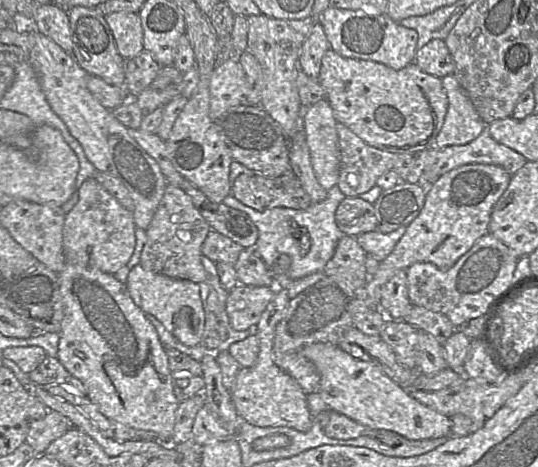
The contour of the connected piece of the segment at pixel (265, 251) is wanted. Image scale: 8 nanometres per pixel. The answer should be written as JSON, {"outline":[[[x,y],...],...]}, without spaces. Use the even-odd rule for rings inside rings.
{"outline":[[[333,186],[331,189],[328,189],[328,196],[326,197],[325,200],[321,201],[321,202],[317,202],[317,203],[313,203],[310,207],[306,208],[306,209],[291,209],[291,208],[285,208],[285,207],[275,207],[275,208],[264,208],[262,210],[258,210],[258,209],[253,209],[249,206],[244,205],[242,202],[240,202],[238,199],[236,199],[233,195],[228,195],[227,197],[225,197],[225,199],[222,201],[225,205],[231,207],[231,208],[235,208],[238,210],[241,210],[243,212],[245,212],[250,219],[254,222],[254,224],[256,225],[257,229],[258,229],[258,239],[257,242],[254,246],[254,248],[246,248],[246,249],[253,249],[254,253],[257,257],[262,258],[263,261],[266,263],[266,265],[268,267],[271,267],[275,264],[275,261],[278,259],[278,257],[282,254],[287,254],[291,257],[291,265],[290,268],[288,270],[288,277],[293,279],[293,280],[297,280],[297,279],[301,279],[304,278],[308,275],[311,275],[311,273],[313,272],[321,272],[325,265],[327,264],[327,262],[332,258],[332,256],[334,255],[336,246],[338,241],[341,239],[341,237],[343,235],[345,235],[337,226],[336,223],[336,219],[335,219],[335,213],[336,213],[336,209],[338,207],[338,205],[340,204],[340,202],[345,198],[346,196],[340,191],[340,189],[337,186]]]}

